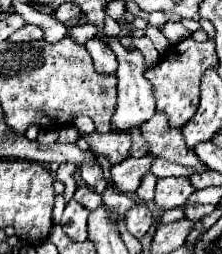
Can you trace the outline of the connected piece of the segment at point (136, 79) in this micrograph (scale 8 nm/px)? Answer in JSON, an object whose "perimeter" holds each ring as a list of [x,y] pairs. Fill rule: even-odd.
{"perimeter":[[[109,39],[107,41],[109,49],[117,55],[118,69],[116,76],[118,78],[117,86],[117,109],[111,117],[111,131],[131,131],[135,127],[141,127],[147,119],[155,115],[155,95],[151,83],[145,79],[145,65],[143,65],[143,55],[135,51],[127,51],[119,39]]]}

